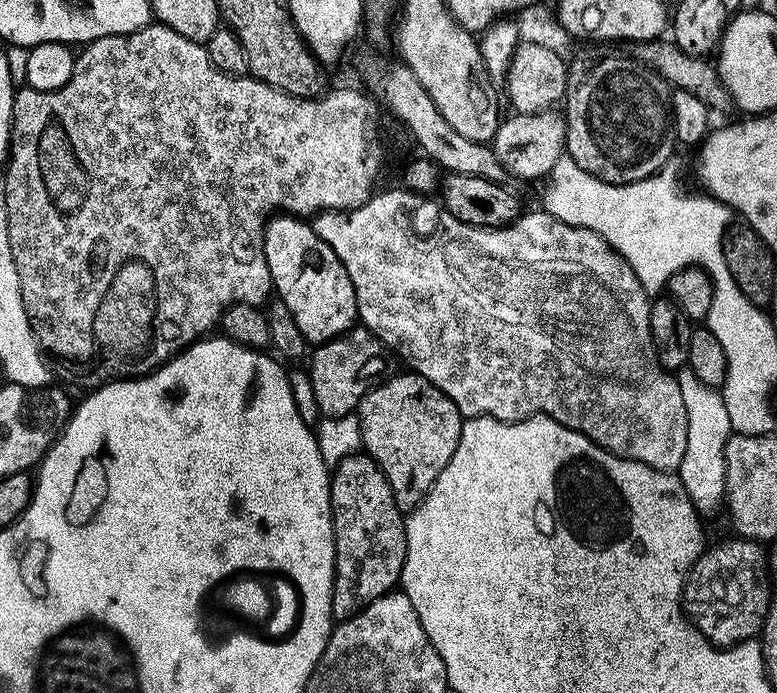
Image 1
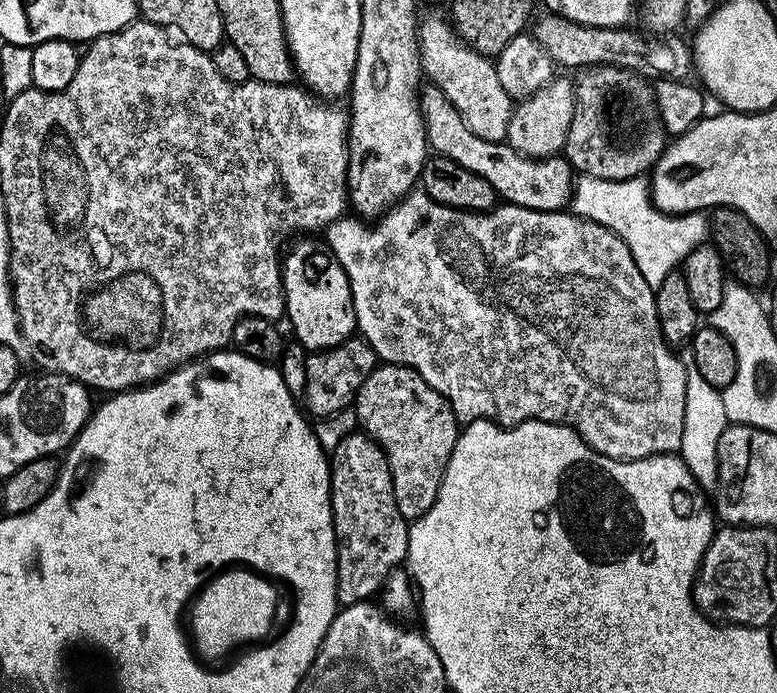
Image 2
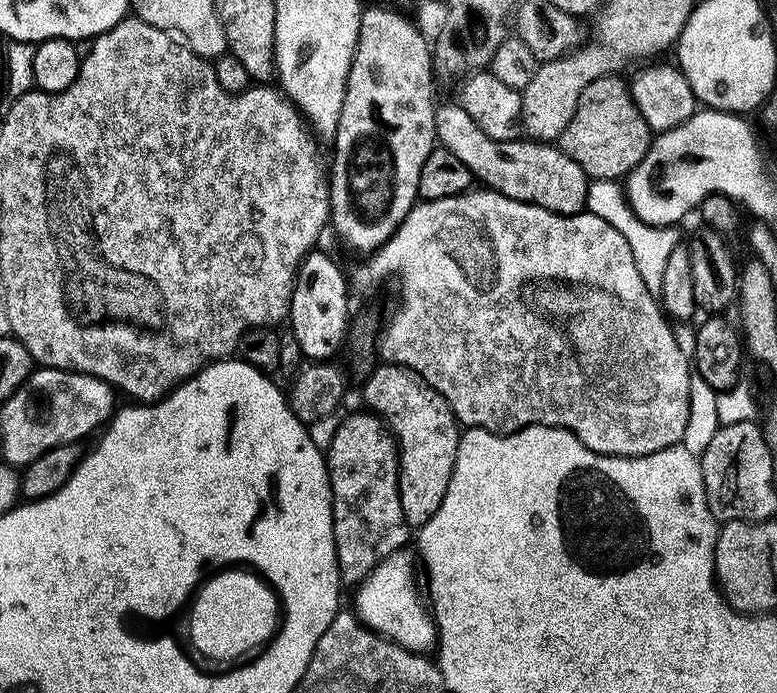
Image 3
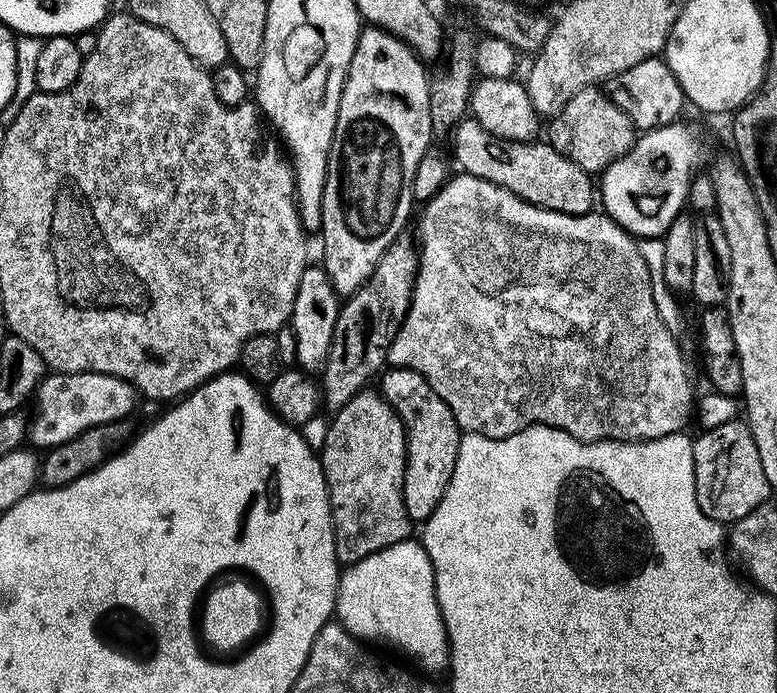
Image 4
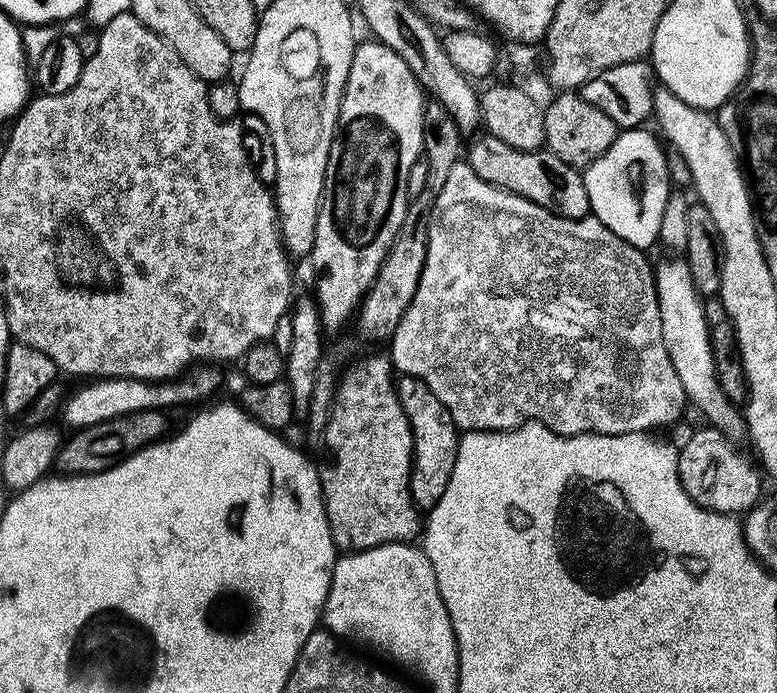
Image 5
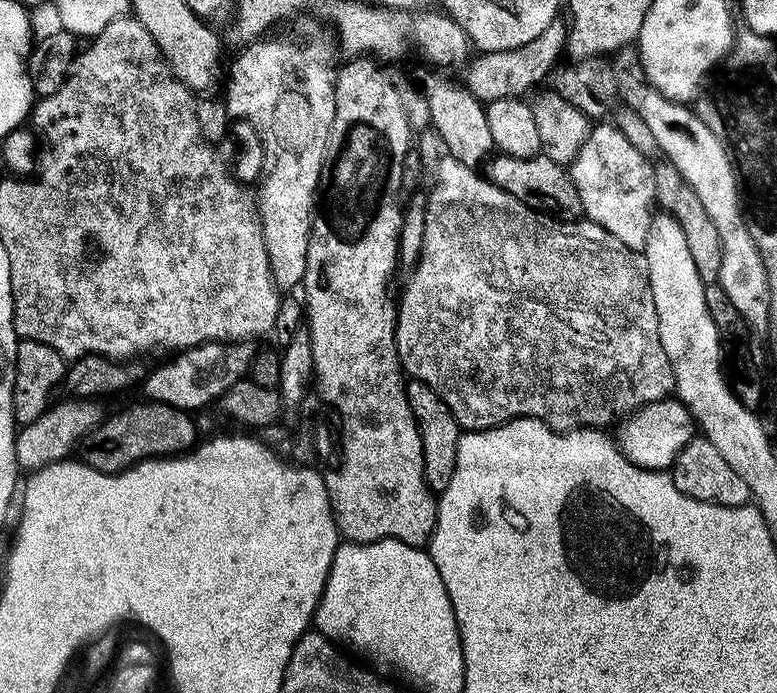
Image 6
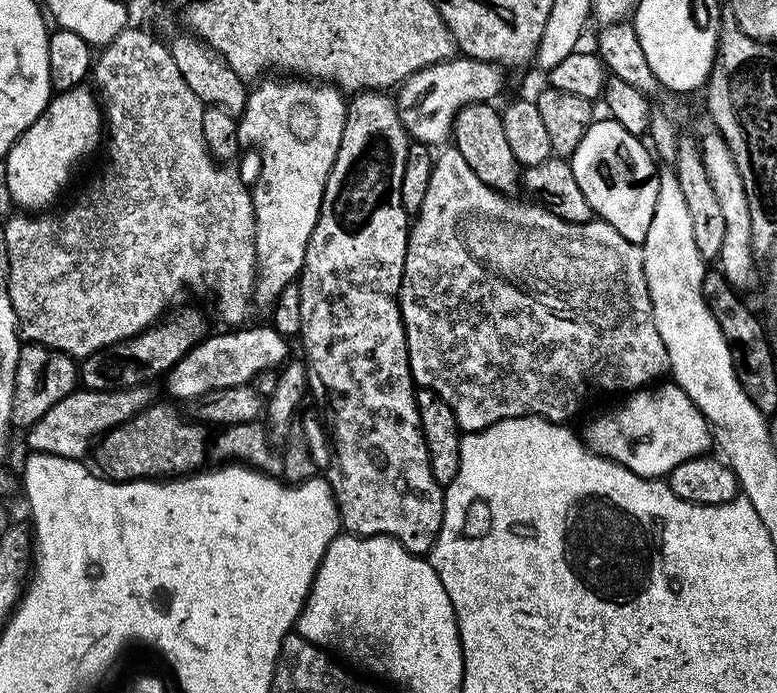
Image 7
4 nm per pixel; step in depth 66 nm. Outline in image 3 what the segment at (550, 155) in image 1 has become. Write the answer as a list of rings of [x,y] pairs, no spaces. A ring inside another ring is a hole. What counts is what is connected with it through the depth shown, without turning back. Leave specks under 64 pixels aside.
[[[616,42],[610,46],[590,47],[585,43],[575,51],[563,55],[560,59],[545,60],[537,67],[532,80],[523,89],[520,98],[520,118],[522,128],[529,137],[541,142],[559,141],[560,135],[566,130],[570,118],[576,112],[576,103],[582,94],[582,90],[590,82],[594,82],[599,76],[614,74],[614,64],[610,64],[608,58],[618,56],[616,54]]]

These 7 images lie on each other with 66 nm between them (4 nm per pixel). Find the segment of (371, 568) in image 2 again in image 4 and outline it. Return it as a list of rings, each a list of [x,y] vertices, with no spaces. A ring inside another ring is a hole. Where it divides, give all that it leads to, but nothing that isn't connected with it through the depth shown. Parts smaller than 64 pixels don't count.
[[[356,390],[339,405],[328,421],[324,447],[319,449],[320,464],[328,487],[332,507],[332,533],[336,539],[337,561],[356,564],[383,548],[394,546],[413,535],[414,521],[409,518],[404,501],[404,471],[408,461],[408,443],[404,424],[379,391]]]

